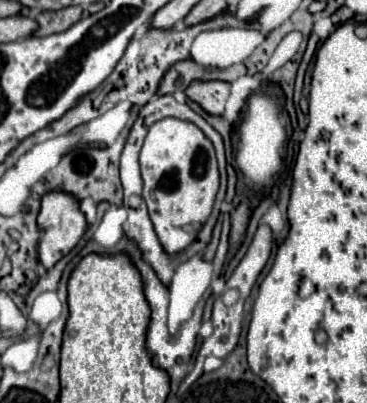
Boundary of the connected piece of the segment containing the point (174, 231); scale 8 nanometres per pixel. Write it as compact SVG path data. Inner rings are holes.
M163 118L149 128L149 134L141 148L139 164L141 164L141 176L143 176L143 200L147 202L155 232L167 252L171 254L181 252L197 238L201 224L205 224L205 220L211 214L211 208L219 190L219 170L217 170L215 148L211 140L193 122L183 122L179 118Z

